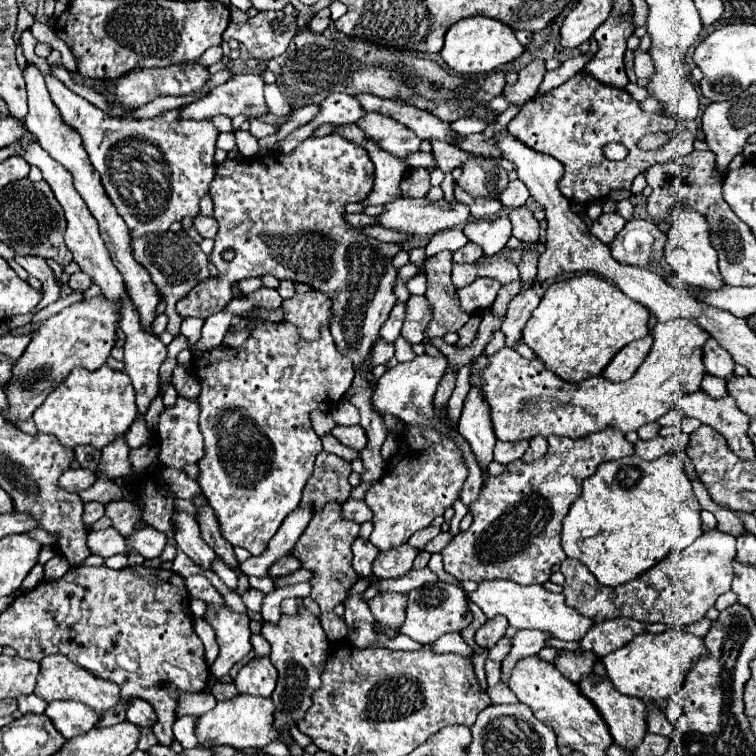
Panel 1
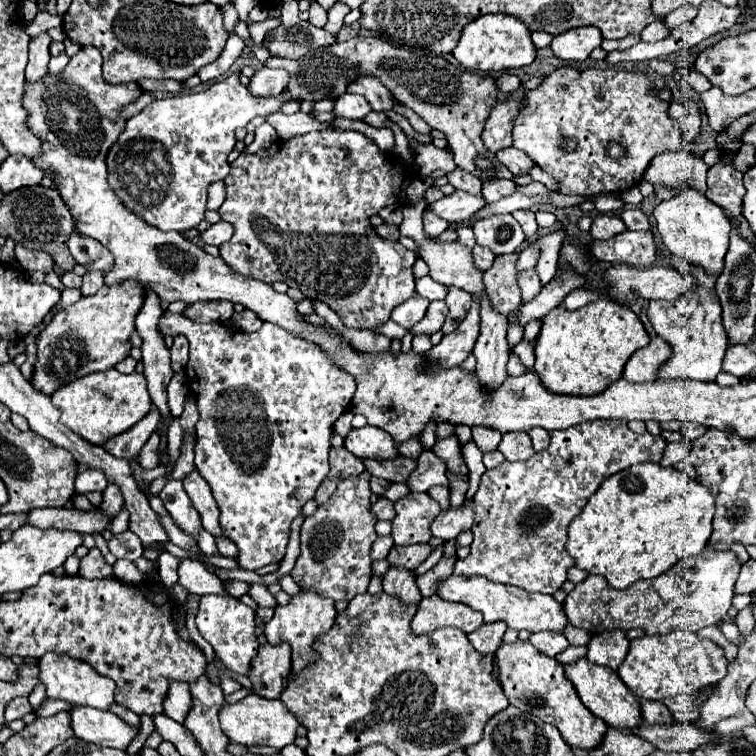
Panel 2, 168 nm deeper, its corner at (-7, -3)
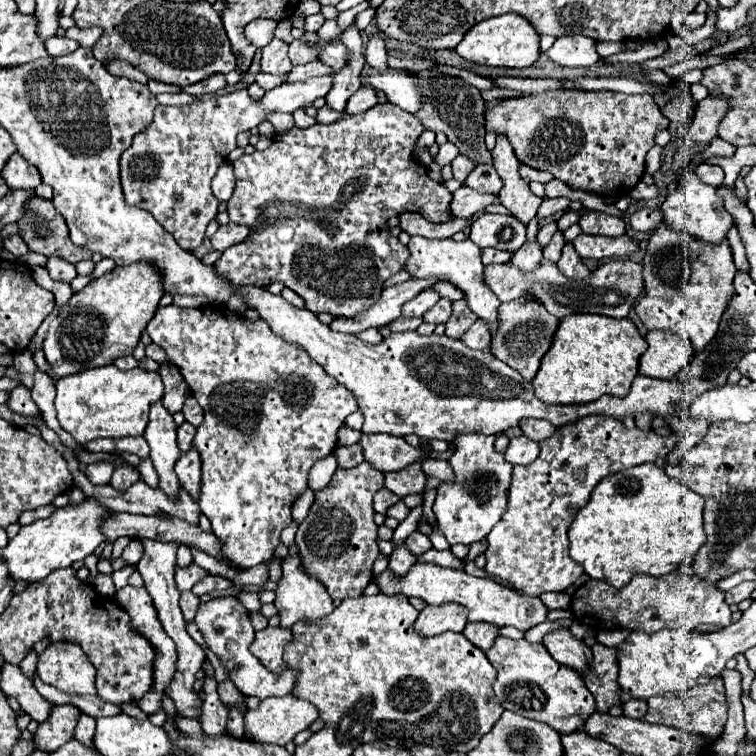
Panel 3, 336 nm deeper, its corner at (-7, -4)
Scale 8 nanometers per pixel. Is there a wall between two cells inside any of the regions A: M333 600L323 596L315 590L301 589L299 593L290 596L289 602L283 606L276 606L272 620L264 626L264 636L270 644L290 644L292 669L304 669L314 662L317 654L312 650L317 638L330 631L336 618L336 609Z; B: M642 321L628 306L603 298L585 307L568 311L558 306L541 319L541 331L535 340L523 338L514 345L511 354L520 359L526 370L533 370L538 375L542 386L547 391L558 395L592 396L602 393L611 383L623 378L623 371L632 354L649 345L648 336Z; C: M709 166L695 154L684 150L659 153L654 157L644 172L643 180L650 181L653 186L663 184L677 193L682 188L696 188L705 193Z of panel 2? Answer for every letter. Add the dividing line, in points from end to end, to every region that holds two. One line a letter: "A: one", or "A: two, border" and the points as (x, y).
A: one
B: two, border (536, 339), (534, 354), (533, 369)
C: one

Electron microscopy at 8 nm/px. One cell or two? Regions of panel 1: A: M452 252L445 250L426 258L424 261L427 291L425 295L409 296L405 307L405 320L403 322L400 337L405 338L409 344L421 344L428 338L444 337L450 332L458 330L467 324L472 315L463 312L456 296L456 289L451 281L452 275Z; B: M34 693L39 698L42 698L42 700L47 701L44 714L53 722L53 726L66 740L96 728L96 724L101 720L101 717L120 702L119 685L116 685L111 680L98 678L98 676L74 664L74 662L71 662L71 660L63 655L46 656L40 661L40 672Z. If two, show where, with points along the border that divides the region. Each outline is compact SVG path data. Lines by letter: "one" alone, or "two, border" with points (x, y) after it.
A: two, border (424, 295), (431, 310), (431, 317), (424, 329), (426, 337)
B: two, border (47, 703), (55, 699), (81, 701), (101, 716)

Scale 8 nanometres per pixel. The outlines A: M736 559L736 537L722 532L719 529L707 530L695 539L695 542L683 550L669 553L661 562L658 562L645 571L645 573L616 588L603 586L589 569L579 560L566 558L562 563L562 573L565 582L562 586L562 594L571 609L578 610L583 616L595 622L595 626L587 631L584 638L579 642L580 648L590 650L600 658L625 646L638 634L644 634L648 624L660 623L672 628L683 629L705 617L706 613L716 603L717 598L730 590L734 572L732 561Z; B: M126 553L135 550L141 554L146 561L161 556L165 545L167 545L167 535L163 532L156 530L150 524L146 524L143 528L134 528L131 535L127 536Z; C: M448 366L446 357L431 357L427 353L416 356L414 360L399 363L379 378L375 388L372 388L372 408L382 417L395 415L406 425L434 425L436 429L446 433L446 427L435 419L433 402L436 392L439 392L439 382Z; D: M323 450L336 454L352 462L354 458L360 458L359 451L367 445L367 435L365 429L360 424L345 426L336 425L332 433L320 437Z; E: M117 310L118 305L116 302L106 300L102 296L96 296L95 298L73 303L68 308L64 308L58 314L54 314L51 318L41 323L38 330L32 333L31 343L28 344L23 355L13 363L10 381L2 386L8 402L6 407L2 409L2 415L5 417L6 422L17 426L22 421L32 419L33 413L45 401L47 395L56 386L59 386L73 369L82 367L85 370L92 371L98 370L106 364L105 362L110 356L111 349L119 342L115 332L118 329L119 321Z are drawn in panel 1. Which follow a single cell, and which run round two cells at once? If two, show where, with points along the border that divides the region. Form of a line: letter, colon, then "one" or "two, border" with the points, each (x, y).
A: two, border (595, 623), (618, 616), (632, 617), (635, 620), (648, 623)
B: one
C: one
D: two, border (332, 432), (343, 444), (358, 451)
E: one

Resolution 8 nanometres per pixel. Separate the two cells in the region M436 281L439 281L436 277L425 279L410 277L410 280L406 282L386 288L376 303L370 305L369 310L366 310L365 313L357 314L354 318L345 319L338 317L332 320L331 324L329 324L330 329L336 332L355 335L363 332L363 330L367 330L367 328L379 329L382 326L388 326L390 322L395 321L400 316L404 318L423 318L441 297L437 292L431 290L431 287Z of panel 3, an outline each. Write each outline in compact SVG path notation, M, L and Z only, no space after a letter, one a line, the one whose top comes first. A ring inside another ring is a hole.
M410 277L406 282L386 288L376 303L370 305L365 313L357 314L354 318L338 317L332 320L329 324L330 329L355 335L367 328L379 329L388 326L390 322L401 316L403 304L416 297L422 290L431 288L436 281L439 281L436 277L425 279Z
M425 289L402 305L401 316L404 318L423 318L441 296L434 290Z

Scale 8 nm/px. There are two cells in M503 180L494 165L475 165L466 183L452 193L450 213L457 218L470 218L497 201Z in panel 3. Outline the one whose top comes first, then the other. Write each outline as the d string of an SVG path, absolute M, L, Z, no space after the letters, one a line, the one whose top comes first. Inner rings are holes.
M475 165L465 183L465 186L469 186L476 192L492 195L498 195L502 185L502 177L496 172L494 165Z
M463 185L452 193L449 209L453 217L470 218L479 212L483 213L483 210L495 201L497 195L476 192Z

